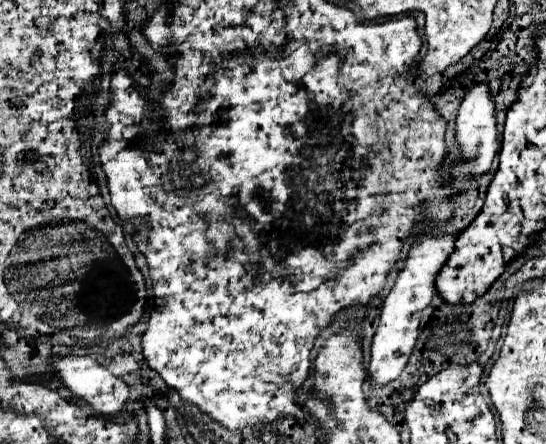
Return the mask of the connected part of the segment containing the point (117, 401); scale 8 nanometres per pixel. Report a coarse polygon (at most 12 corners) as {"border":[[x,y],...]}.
{"border":[[58,357],[56,377],[102,415],[130,387],[92,357]]}

